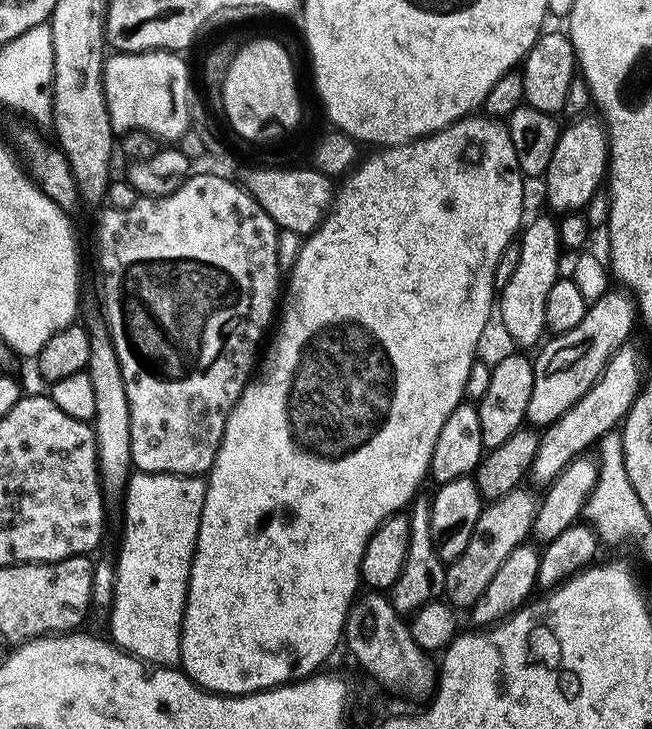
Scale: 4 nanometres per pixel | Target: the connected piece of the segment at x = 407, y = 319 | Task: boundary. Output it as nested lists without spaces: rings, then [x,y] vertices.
[[[487,114],[465,116],[463,120],[456,120],[448,128],[420,140],[384,146],[373,152],[376,153],[365,155],[339,181],[332,207],[324,221],[309,236],[303,237],[298,258],[287,273],[286,291],[278,308],[278,319],[259,361],[258,371],[232,407],[222,434],[222,446],[214,458],[212,471],[206,476],[208,489],[188,579],[179,663],[184,675],[205,692],[247,696],[250,692],[278,688],[323,669],[320,667],[327,662],[328,655],[336,647],[341,647],[348,609],[357,599],[356,587],[362,584],[360,563],[368,539],[385,518],[397,515],[411,505],[424,476],[426,480],[429,475],[434,442],[438,442],[438,434],[442,434],[442,426],[446,426],[450,410],[457,408],[465,399],[466,382],[472,364],[478,360],[476,351],[480,348],[480,339],[488,328],[488,319],[494,316],[492,279],[495,266],[503,250],[517,239],[526,220],[526,177],[518,166],[508,125],[499,119]]]

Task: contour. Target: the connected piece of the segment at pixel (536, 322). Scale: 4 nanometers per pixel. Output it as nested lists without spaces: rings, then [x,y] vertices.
[[[551,215],[548,216],[536,216],[533,220],[531,217],[523,225],[518,236],[521,252],[518,266],[506,286],[498,292],[498,320],[500,316],[505,334],[516,343],[513,345],[524,350],[528,350],[531,344],[539,345],[540,335],[545,335],[546,294],[550,294],[550,286],[554,286],[561,275],[560,225]]]

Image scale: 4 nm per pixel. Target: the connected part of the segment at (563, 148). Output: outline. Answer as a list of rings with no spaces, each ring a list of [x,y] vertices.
[[[592,114],[573,119],[569,124],[572,125],[561,131],[558,146],[554,146],[554,158],[550,158],[550,166],[542,177],[544,196],[553,208],[551,211],[556,214],[580,210],[588,205],[592,195],[601,191],[608,170],[608,133],[605,125]]]

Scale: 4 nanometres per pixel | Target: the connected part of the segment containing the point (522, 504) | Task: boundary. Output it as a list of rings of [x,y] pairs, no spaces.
[[[516,487],[504,497],[485,503],[466,550],[447,565],[443,595],[453,609],[471,609],[510,552],[529,539],[537,512],[538,496],[535,491],[527,492],[525,488]]]

